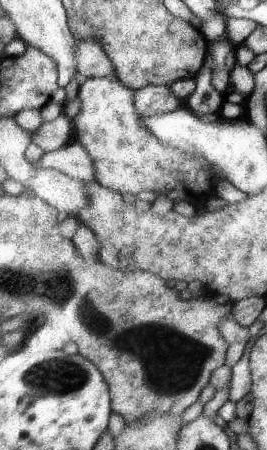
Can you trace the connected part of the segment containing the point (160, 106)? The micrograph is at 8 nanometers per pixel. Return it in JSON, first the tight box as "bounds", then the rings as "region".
{"bounds":[136,85,182,115],"region":[[[150,85],[136,92],[136,108],[143,115],[165,115],[182,107],[169,85]]]}

